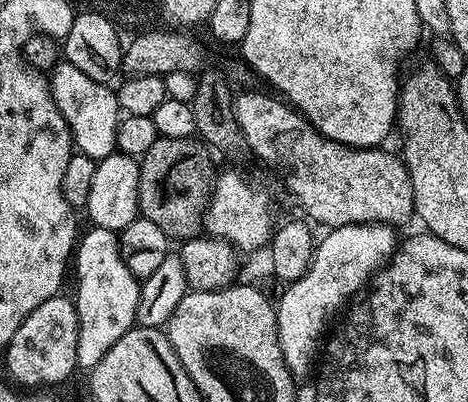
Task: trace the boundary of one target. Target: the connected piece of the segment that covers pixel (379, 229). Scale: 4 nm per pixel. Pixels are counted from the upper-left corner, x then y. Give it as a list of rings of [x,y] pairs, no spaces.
[[[370,223],[368,225],[336,225],[322,238],[318,238],[304,274],[290,282],[287,289],[277,297],[275,318],[279,332],[279,346],[286,365],[286,372],[295,377],[307,377],[315,365],[319,344],[327,324],[335,312],[362,287],[374,278],[397,253],[395,233],[390,224]]]

